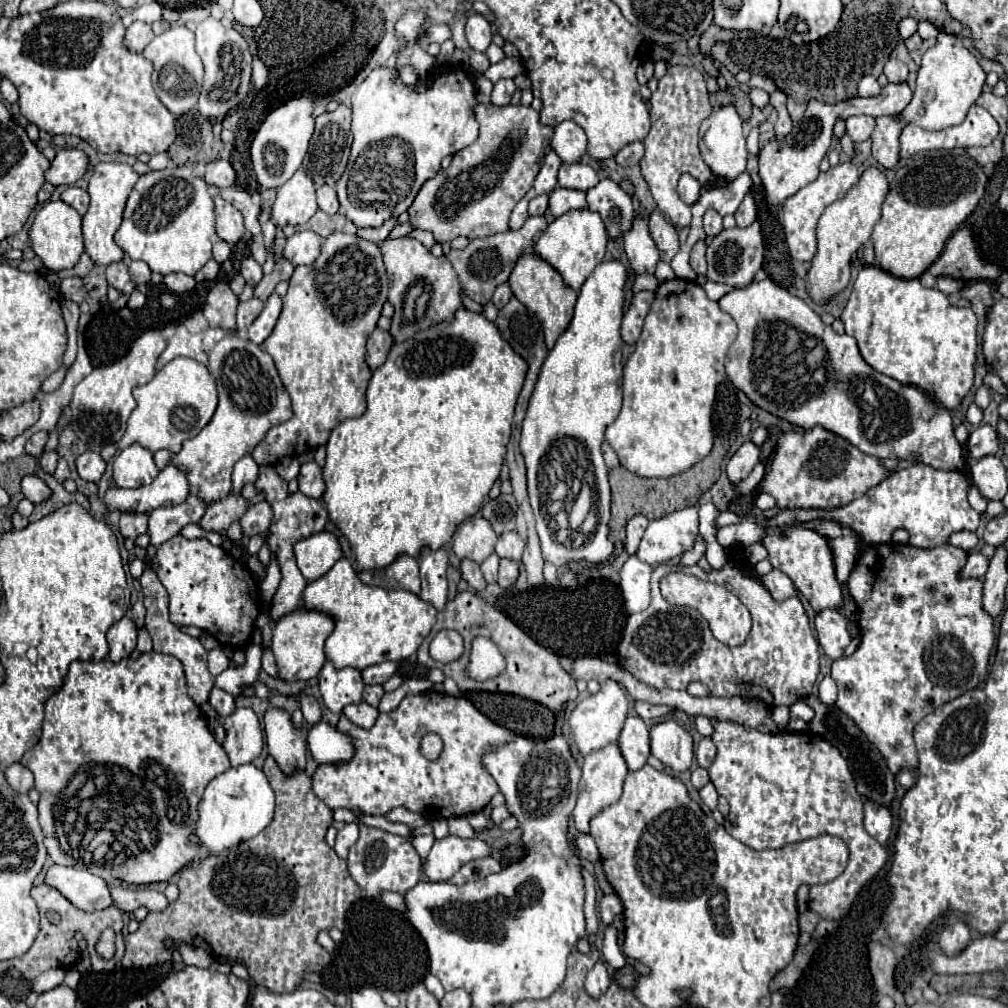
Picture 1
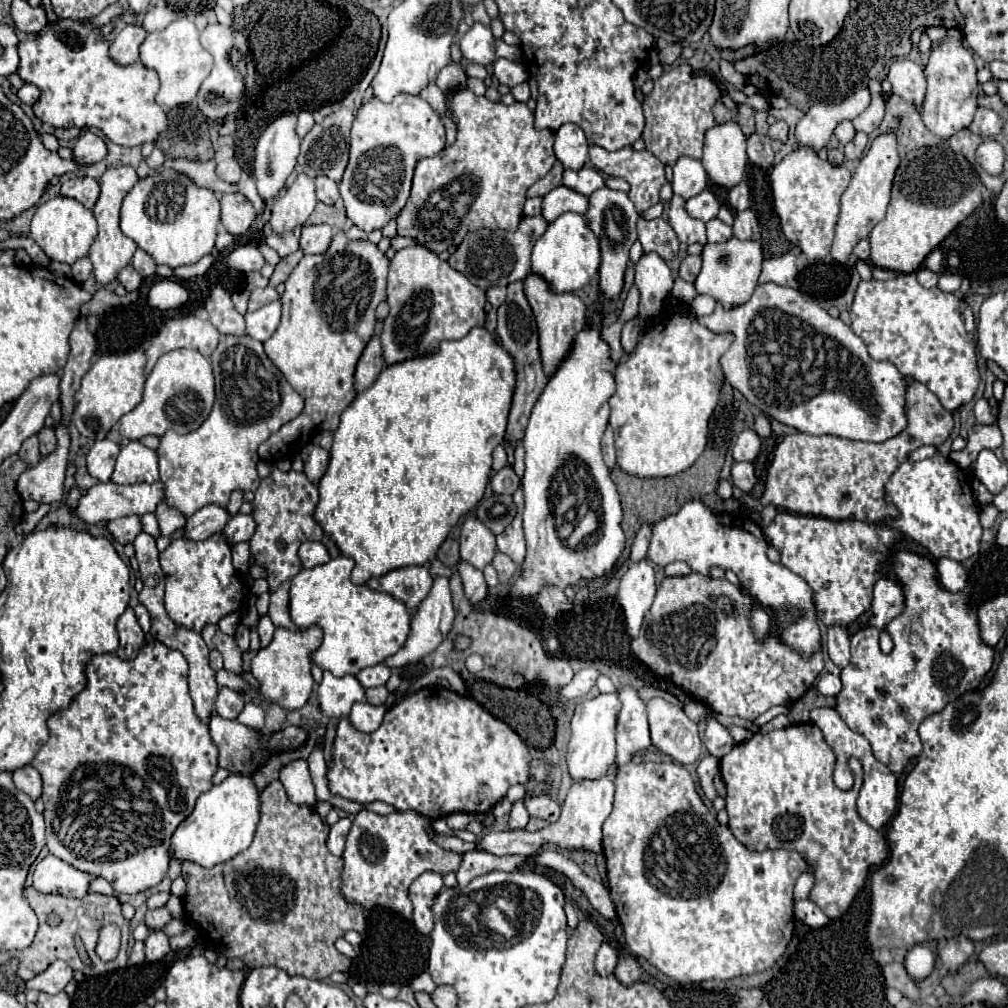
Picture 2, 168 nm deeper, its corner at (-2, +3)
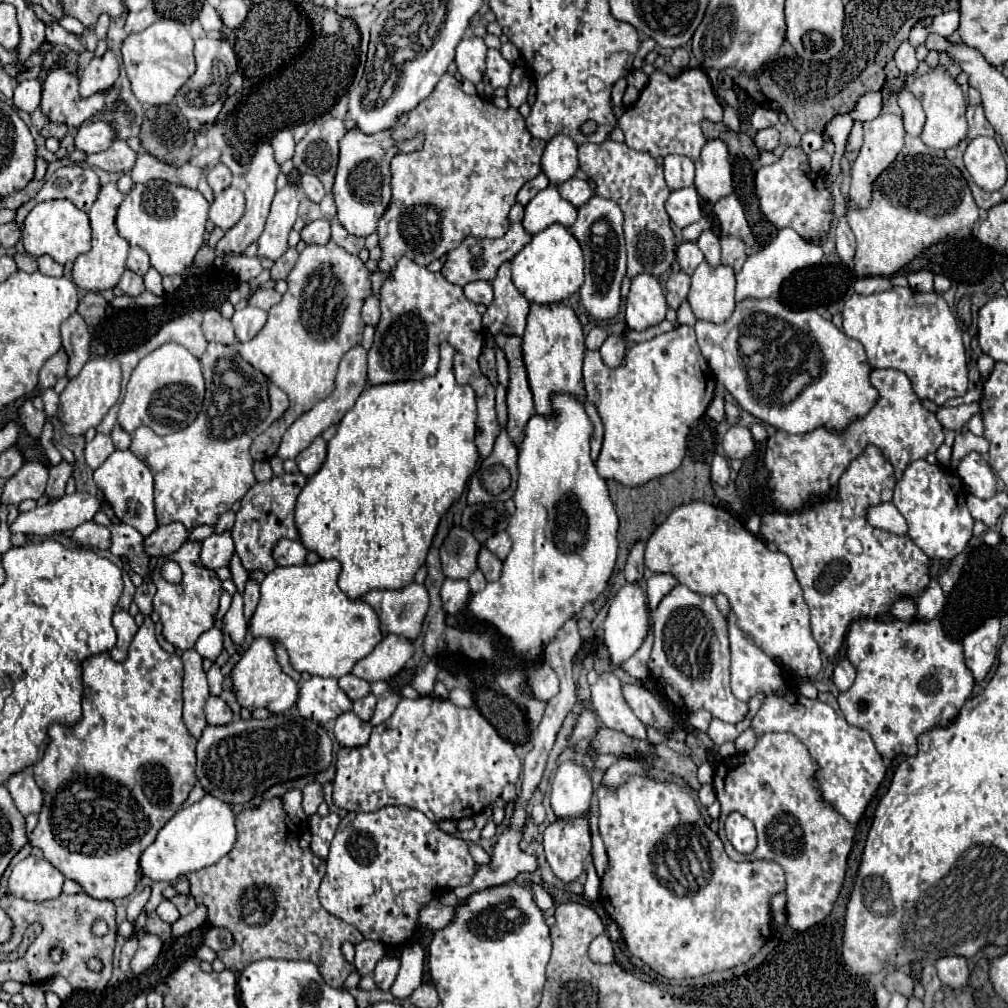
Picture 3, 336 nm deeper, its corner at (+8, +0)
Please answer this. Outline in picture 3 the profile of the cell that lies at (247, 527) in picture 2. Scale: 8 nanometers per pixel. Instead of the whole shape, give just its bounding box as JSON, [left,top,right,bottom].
[200,532,234,570]

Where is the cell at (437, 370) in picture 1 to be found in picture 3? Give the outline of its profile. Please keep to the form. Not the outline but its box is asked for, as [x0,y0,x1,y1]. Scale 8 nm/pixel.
[296,344,478,600]

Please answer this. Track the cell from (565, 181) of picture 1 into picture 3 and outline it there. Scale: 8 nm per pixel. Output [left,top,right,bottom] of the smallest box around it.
[558,178,594,208]

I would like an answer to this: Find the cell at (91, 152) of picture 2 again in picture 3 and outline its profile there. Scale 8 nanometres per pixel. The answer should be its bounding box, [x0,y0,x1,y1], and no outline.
[76,120,116,154]

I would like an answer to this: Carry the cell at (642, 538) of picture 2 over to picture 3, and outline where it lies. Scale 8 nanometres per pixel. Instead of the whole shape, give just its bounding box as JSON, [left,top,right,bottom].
[624,542,644,582]

